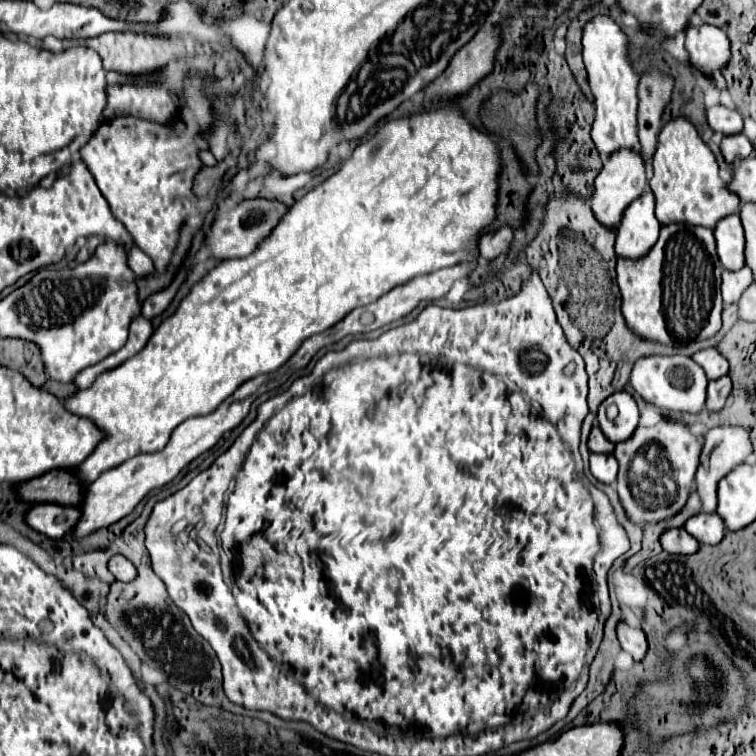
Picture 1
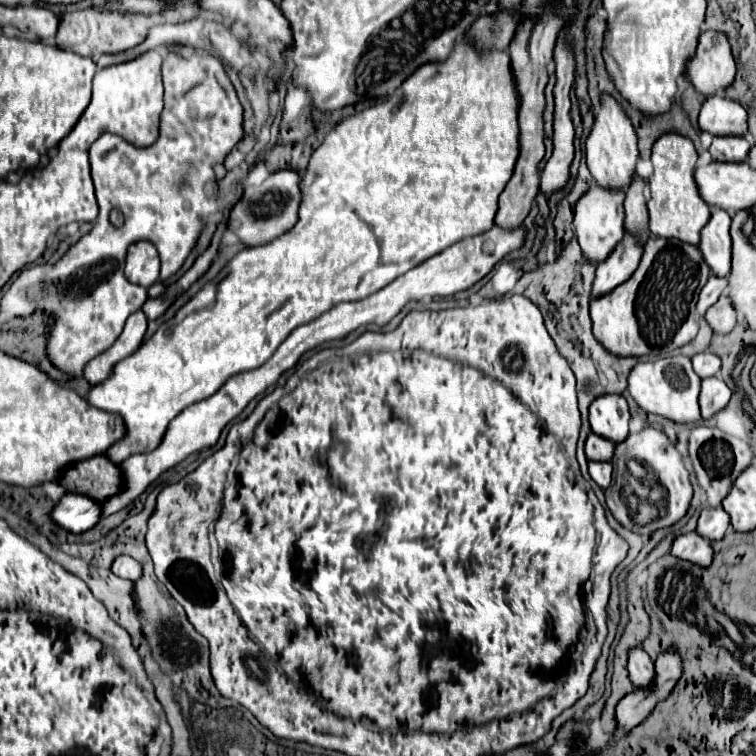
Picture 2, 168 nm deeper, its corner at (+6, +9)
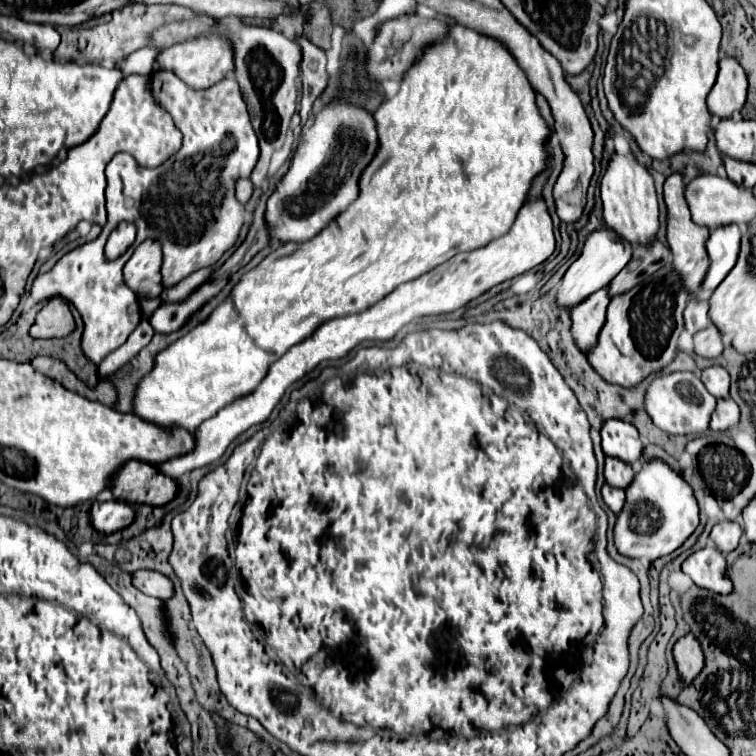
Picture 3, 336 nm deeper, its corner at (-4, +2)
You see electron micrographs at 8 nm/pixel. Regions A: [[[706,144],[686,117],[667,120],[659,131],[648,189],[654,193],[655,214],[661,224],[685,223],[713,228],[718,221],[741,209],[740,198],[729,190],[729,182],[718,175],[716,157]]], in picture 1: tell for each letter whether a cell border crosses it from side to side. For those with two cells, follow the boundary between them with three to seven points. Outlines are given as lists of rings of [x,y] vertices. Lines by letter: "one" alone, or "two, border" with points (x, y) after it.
A: one

